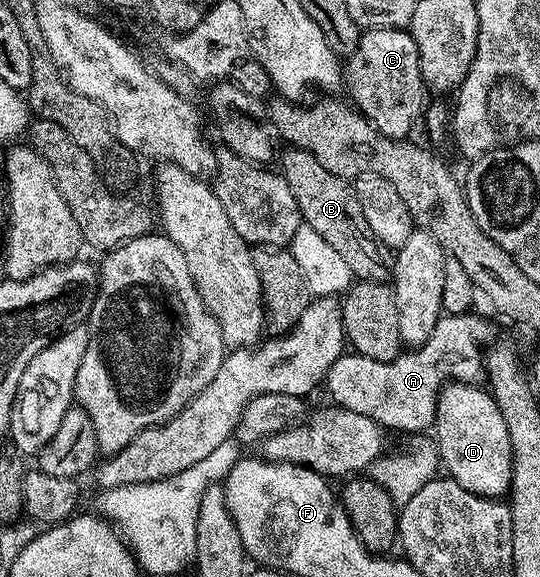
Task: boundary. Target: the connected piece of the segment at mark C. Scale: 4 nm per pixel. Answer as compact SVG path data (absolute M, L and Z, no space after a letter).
M406 29L365 30L345 62L344 89L350 92L353 108L378 132L394 141L409 138L410 128L422 109L424 94L418 52L412 35Z

